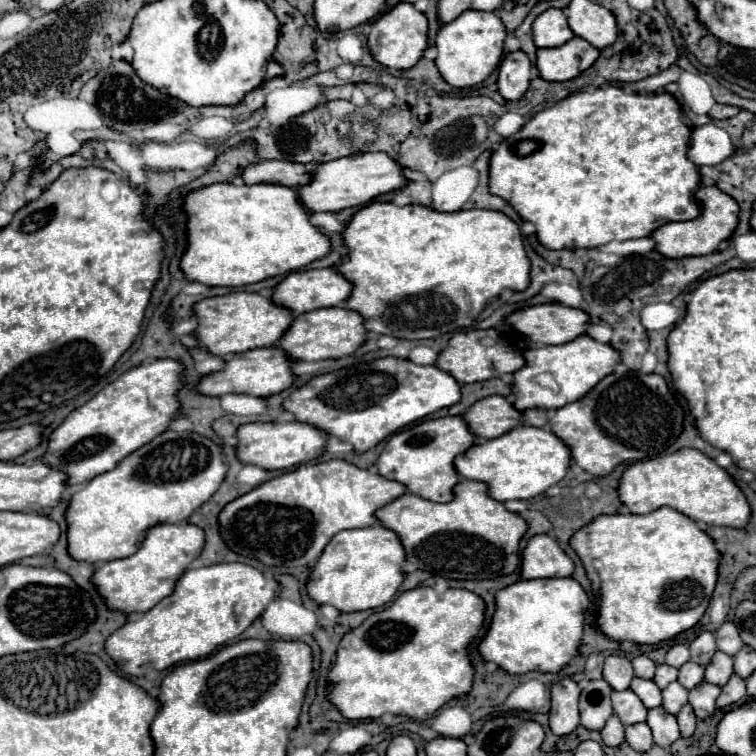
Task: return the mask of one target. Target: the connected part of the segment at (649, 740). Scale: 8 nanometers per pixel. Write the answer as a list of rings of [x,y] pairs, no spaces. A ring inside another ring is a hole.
[[[646,722],[626,726],[626,742],[628,742],[636,752],[648,752],[648,750],[652,748],[652,744],[654,744],[650,726],[648,726]]]

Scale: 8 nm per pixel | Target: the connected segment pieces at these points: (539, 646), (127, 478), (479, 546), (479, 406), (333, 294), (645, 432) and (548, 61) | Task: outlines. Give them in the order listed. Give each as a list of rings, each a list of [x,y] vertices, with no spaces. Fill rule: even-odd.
[[[546,578],[546,580],[520,580],[496,592],[494,618],[480,638],[478,652],[486,662],[496,662],[508,674],[524,674],[530,670],[538,672],[560,672],[568,660],[578,654],[578,644],[582,638],[584,612],[590,600],[580,584],[572,578]]]
[[[166,430],[142,448],[134,450],[126,458],[118,462],[116,468],[92,478],[88,484],[82,486],[82,490],[76,490],[70,496],[68,508],[66,508],[66,542],[68,542],[68,554],[72,560],[90,562],[90,564],[102,564],[116,558],[132,556],[142,538],[146,536],[146,530],[156,524],[180,524],[184,522],[198,506],[202,506],[220,486],[220,482],[226,476],[226,464],[222,460],[220,448],[196,434],[196,432],[174,432]]]
[[[462,480],[452,488],[452,496],[454,500],[438,504],[406,492],[400,498],[392,500],[390,504],[378,508],[376,518],[380,520],[382,526],[390,528],[400,536],[400,542],[406,552],[406,560],[414,562],[420,570],[432,572],[442,578],[452,578],[452,580],[484,580],[484,578],[498,578],[504,574],[512,574],[520,564],[518,542],[526,532],[526,522],[518,514],[508,512],[502,506],[502,502],[492,500],[486,494],[484,482]]]
[[[486,396],[474,402],[464,414],[464,422],[476,438],[498,438],[520,424],[520,412],[504,396]]]
[[[320,268],[320,270],[300,270],[300,272],[290,272],[280,284],[274,286],[270,300],[276,306],[288,308],[294,312],[294,316],[318,308],[330,308],[330,306],[340,306],[348,296],[350,296],[350,282],[338,274],[334,268]]]
[[[638,372],[608,374],[586,396],[558,408],[550,418],[550,428],[568,446],[574,464],[584,468],[592,476],[606,476],[622,462],[654,458],[662,450],[666,450],[682,432],[684,410],[686,410],[684,398],[672,392],[666,380],[658,374],[638,374]]]
[[[574,36],[558,48],[540,48],[536,52],[536,66],[540,76],[548,82],[564,82],[588,70],[598,58],[598,50],[584,38]]]

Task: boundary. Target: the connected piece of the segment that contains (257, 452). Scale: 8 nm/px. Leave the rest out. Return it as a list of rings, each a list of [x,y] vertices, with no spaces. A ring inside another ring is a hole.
[[[252,422],[252,424],[238,426],[236,438],[238,438],[238,460],[242,464],[252,464],[264,470],[290,470],[294,466],[300,466],[302,462],[318,458],[322,454],[328,436],[322,430],[300,422],[281,424]]]

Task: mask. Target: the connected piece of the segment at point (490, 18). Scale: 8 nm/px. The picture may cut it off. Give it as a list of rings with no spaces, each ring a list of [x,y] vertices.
[[[466,10],[456,20],[444,24],[436,36],[438,56],[434,60],[440,76],[456,88],[470,88],[486,80],[492,70],[502,60],[502,44],[506,38],[506,28],[496,16],[496,12]]]

